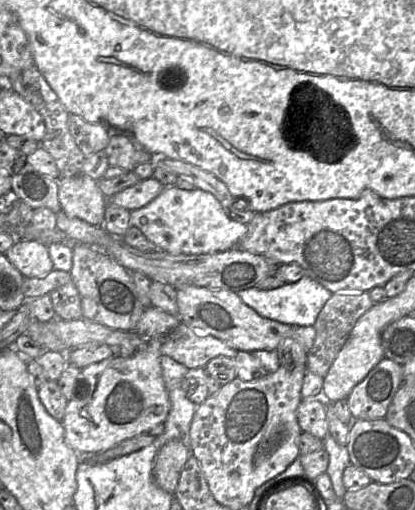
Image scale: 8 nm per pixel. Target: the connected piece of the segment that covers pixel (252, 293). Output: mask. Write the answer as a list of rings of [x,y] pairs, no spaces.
[[[304,275],[299,281],[285,284],[279,288],[262,290],[252,287],[237,292],[239,298],[260,316],[293,326],[313,326],[332,292]]]

